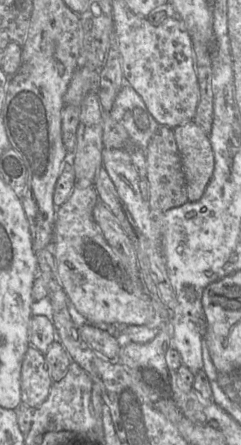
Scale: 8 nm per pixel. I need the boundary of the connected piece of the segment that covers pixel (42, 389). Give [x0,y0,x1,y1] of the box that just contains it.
[20,346,52,410]

